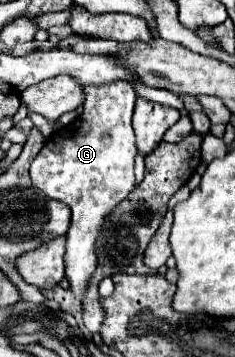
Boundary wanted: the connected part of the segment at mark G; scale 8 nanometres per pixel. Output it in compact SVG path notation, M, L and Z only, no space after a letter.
M117 80L113 84L101 84L101 86L85 86L85 104L83 114L71 122L69 126L61 128L59 132L51 134L51 138L45 142L43 150L37 154L37 158L31 164L31 180L37 188L41 188L49 198L65 202L73 216L71 226L67 230L67 252L65 252L65 276L69 280L69 290L77 300L85 300L89 290L89 280L97 268L97 254L95 254L95 240L97 232L101 232L101 224L105 224L105 216L113 212L113 208L135 188L135 176L133 176L133 164L137 156L135 148L135 136L131 128L131 116L135 106L135 90L129 82Z

